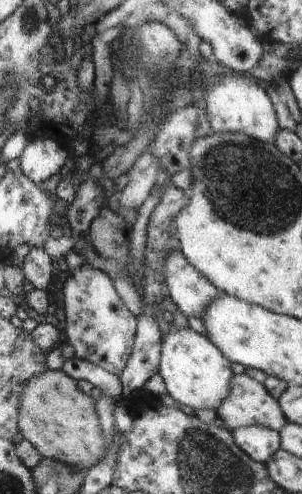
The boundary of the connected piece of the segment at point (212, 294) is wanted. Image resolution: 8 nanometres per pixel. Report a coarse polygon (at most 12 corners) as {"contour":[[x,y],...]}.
{"contour":[[167,254],[163,273],[171,299],[202,318],[218,289],[185,259]]}

